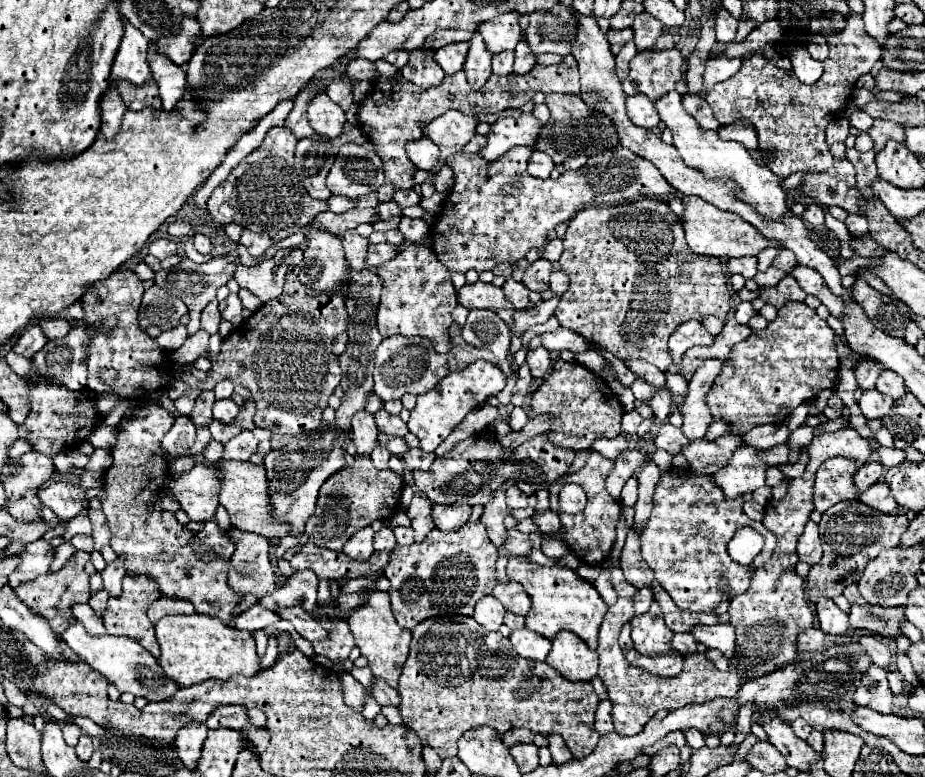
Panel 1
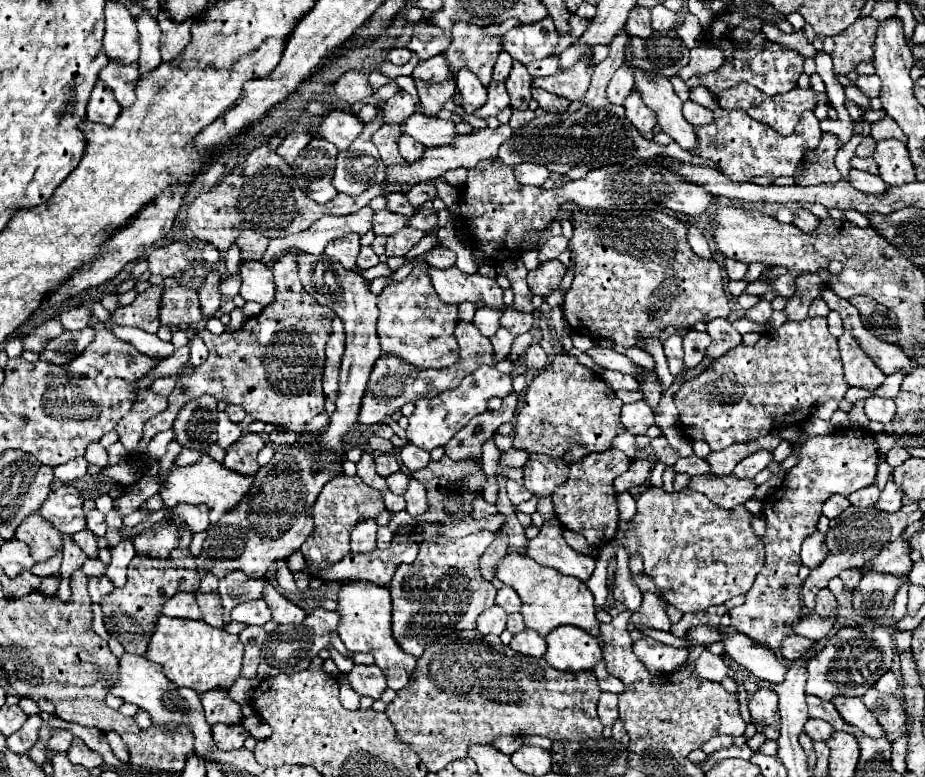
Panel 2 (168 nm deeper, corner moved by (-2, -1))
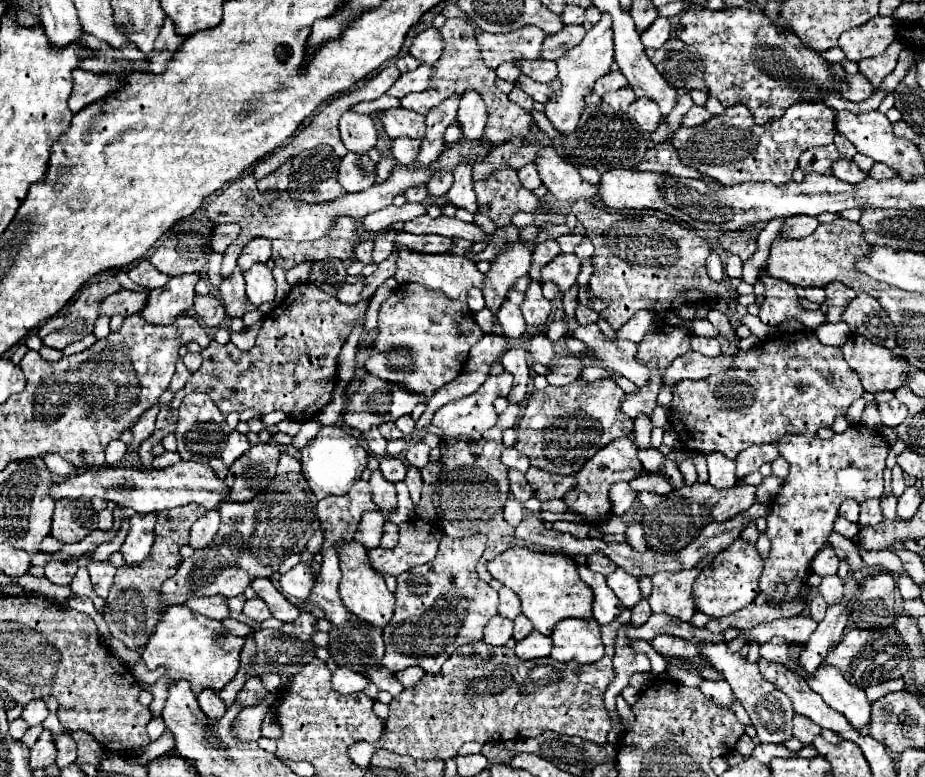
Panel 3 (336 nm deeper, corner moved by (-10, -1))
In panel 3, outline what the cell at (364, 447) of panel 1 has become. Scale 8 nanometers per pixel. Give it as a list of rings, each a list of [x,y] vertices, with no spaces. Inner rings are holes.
[[[374,470],[374,472],[372,472],[370,486],[372,486],[372,500],[376,502],[378,510],[380,510],[384,516],[388,516],[390,512],[394,512],[394,510],[398,508],[394,484],[384,482],[384,476],[380,474],[380,470]]]

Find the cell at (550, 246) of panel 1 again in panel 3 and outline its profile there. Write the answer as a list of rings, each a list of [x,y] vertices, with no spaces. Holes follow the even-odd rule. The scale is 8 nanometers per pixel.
[[[546,240],[546,242],[540,242],[534,246],[534,252],[532,252],[532,266],[530,266],[530,278],[538,283],[541,283],[540,272],[542,266],[546,266],[552,258],[556,258],[556,254],[560,254],[560,248],[556,244],[556,240]]]

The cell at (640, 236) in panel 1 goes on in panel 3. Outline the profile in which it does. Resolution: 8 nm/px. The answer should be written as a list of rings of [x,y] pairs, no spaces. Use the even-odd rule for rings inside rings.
[[[578,200],[572,204],[572,214],[584,224],[586,236],[594,244],[594,274],[590,278],[590,290],[608,306],[602,316],[608,320],[612,328],[620,328],[626,324],[638,310],[670,310],[682,304],[688,304],[686,294],[716,294],[722,296],[726,302],[730,300],[724,282],[714,282],[706,274],[706,258],[712,252],[708,240],[700,238],[696,230],[674,222],[674,220],[660,220],[654,214],[620,214],[608,212],[592,202]]]

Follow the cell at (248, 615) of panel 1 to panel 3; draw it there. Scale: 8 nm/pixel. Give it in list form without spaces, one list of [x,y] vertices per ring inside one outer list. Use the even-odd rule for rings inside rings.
[[[260,598],[246,600],[246,604],[244,604],[244,614],[246,614],[248,618],[252,618],[252,620],[258,620],[258,622],[264,622],[264,620],[272,618],[266,602],[260,600]]]

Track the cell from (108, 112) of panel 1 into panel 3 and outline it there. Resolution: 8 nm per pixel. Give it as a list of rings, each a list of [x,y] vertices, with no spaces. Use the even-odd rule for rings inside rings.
[[[76,68],[72,72],[74,78],[74,88],[72,88],[72,98],[70,98],[70,110],[76,114],[84,106],[108,96],[108,92],[120,88],[120,80],[116,74],[92,74],[84,72],[82,68]]]

